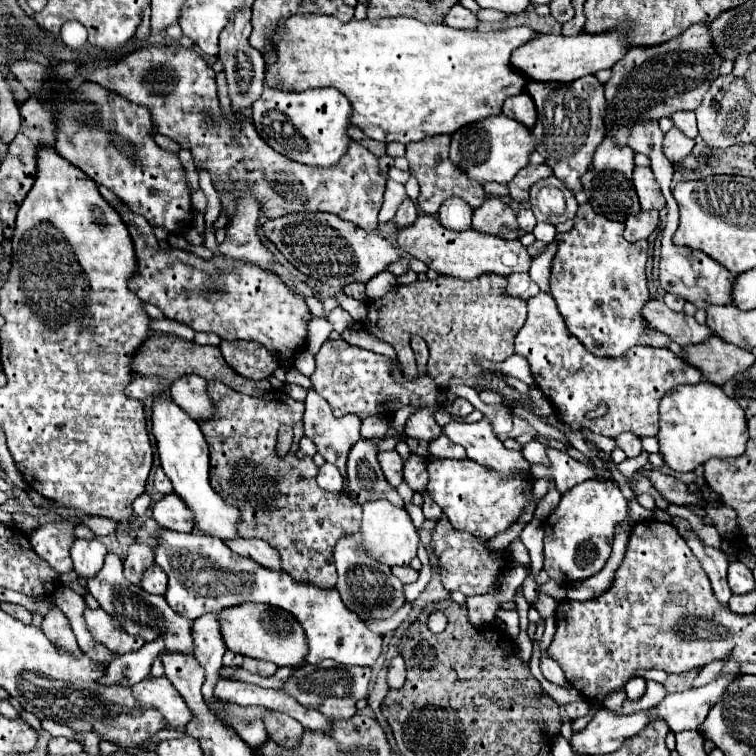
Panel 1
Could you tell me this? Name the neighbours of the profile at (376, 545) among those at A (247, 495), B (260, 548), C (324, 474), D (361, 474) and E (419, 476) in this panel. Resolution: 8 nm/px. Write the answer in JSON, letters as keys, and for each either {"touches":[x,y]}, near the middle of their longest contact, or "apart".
{"A":{"touches":[361,517]},"B":"apart","C":"apart","D":{"touches":[383,499]},"E":"apart"}

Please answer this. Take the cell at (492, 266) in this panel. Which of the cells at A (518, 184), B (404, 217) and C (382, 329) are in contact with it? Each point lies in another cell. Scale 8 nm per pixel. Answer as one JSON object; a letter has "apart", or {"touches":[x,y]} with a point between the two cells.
{"A":"apart","B":{"touches":[410,224]},"C":{"touches":[472,278]}}

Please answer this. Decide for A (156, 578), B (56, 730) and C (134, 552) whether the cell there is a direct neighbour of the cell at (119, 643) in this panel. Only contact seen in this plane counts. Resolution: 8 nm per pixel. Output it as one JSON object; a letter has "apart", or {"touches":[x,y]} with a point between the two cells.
{"A":"apart","B":"apart","C":"apart"}

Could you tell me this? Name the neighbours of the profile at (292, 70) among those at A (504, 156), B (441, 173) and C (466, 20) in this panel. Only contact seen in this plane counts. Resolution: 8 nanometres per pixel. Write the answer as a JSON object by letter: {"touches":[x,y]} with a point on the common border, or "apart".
{"A":{"touches":[474,122]},"B":{"touches":[428,136]},"C":{"touches":[458,28]}}

